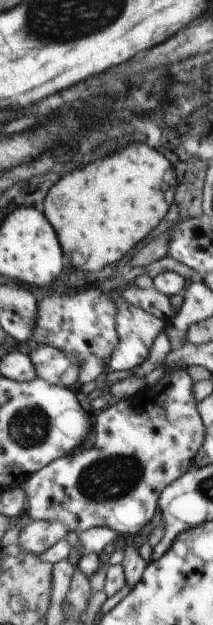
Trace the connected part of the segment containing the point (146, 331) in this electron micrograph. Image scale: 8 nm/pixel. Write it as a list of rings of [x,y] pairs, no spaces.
[[[119,293],[114,297],[116,306],[115,328],[119,341],[112,350],[107,371],[130,370],[140,366],[147,357],[154,338],[162,332],[164,319],[156,318],[141,308],[130,306]]]

